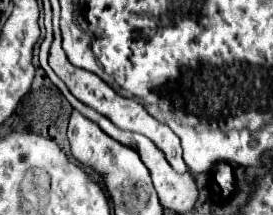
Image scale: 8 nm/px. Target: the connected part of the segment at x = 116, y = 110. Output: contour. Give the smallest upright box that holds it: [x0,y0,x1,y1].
[49,27,187,173]

